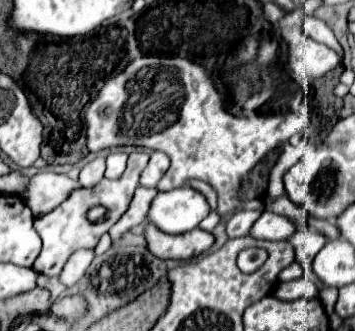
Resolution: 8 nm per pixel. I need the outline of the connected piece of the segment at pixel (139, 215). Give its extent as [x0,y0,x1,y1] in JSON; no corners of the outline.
[109,187,157,241]

